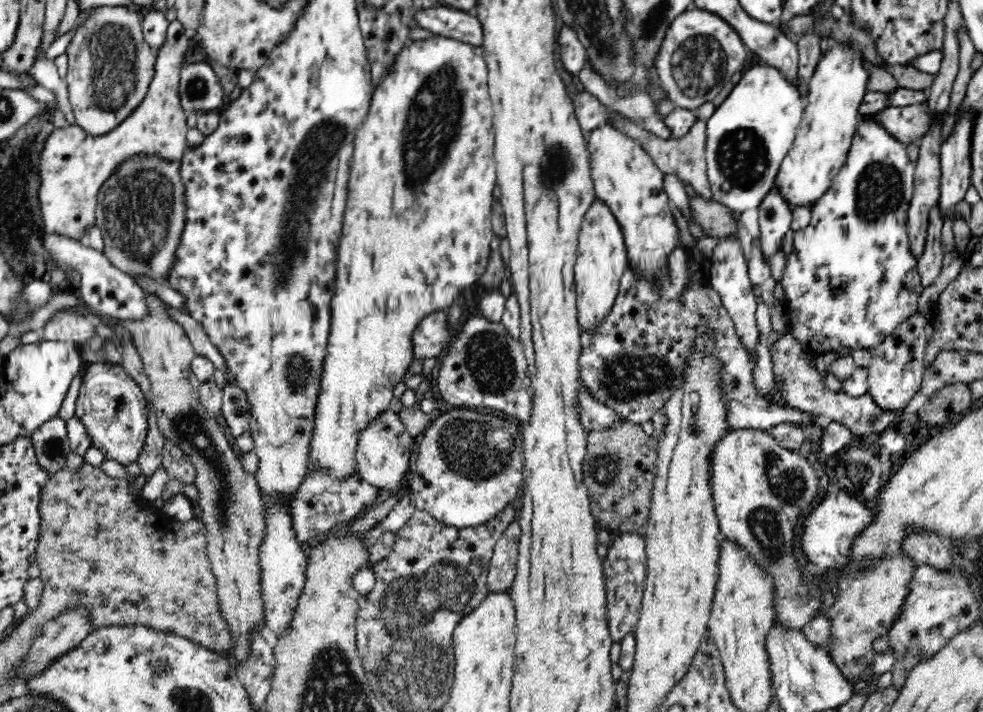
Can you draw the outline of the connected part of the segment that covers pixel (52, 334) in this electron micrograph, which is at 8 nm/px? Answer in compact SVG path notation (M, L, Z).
M58 311L44 324L41 340L51 341L90 341L94 334L94 323L87 315L76 312Z

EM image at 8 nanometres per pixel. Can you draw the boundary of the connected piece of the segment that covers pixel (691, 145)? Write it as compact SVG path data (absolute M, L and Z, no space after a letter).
M696 121L694 127L686 134L686 136L676 140L663 140L654 134L646 131L642 126L634 125L634 122L626 124L624 128L628 138L633 139L639 146L653 159L657 168L666 176L672 175L680 178L686 184L694 187L696 194L703 199L712 199L710 185L708 185L708 176L706 173L706 142L707 142L707 124Z

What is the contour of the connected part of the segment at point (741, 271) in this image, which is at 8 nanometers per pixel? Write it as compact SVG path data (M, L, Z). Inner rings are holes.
M728 236L720 239L719 244L714 248L714 256L711 259L709 280L711 286L721 296L721 303L727 310L736 336L739 338L742 348L751 356L751 364L758 362L758 344L760 344L760 328L756 321L756 295L752 288L750 270L747 261L743 256L743 247L738 237Z

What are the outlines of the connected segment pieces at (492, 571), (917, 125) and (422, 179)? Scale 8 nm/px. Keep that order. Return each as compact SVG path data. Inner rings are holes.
M516 514L496 541L487 576L490 590L510 590L515 579L521 534L520 519Z
M928 104L904 109L891 106L879 115L870 116L870 120L877 120L889 134L905 145L917 143L926 134L932 118L926 106Z
M436 35L435 39L414 41L402 50L396 60L394 70L390 70L384 82L373 90L366 120L358 128L353 150L350 177L347 187L347 203L343 214L343 223L339 236L337 252L337 269L335 274L335 293L331 300L331 323L327 338L326 356L324 357L320 377L318 397L316 401L313 431L309 444L308 473L317 470L327 472L335 482L346 482L357 474L356 450L358 438L362 430L370 426L378 418L378 414L390 409L394 389L403 382L408 368L414 358L414 343L412 334L418 324L428 316L438 311L448 310L456 300L456 296L468 285L478 282L486 270L491 254L490 243L493 226L490 222L490 211L493 206L492 194L497 185L496 166L494 160L495 135L493 130L493 105L489 97L487 85L487 62L483 48L458 42L453 38Z

